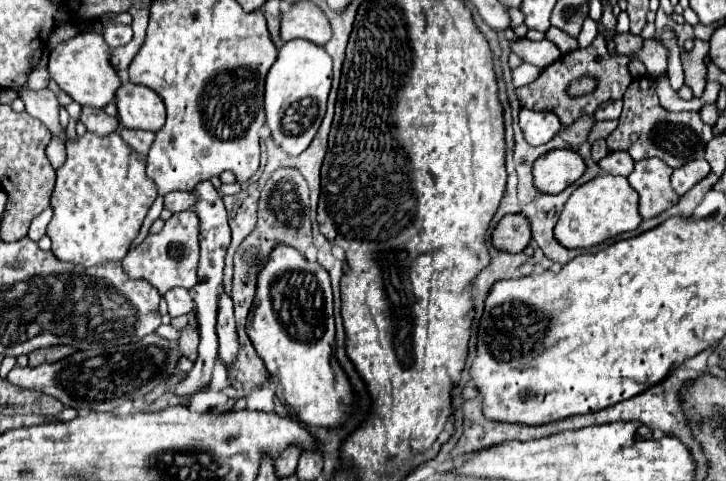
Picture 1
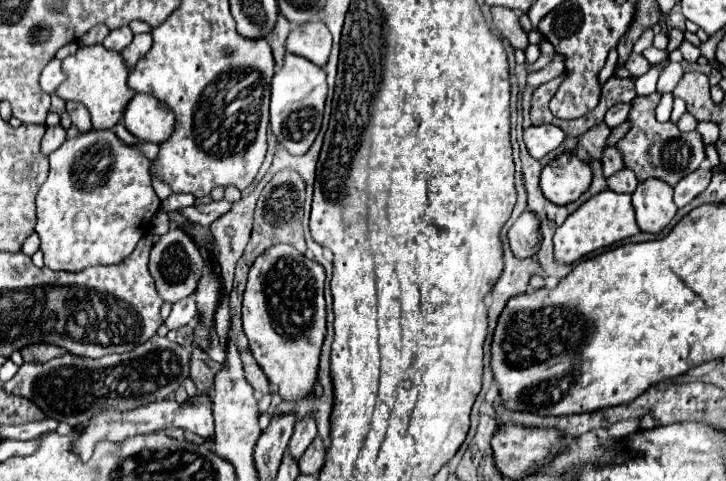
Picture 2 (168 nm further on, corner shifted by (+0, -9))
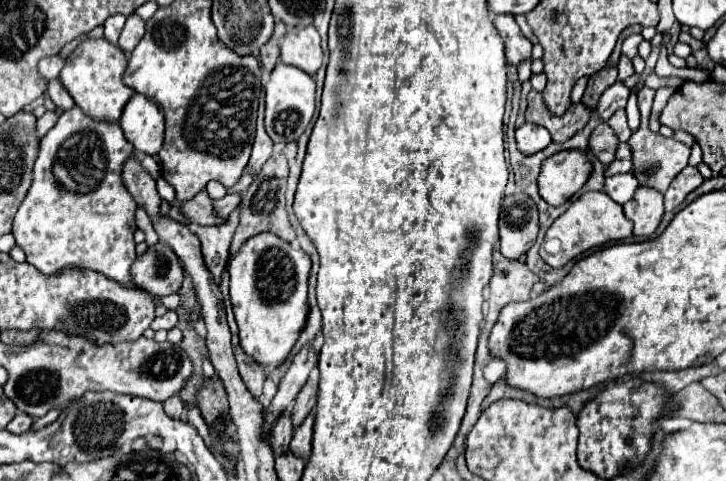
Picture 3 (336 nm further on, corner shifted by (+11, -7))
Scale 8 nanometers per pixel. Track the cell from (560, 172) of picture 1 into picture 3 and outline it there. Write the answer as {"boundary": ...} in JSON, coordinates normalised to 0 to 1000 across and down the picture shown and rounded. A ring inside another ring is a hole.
{"boundary":[[[780,312],[758,324],[744,353],[744,407],[760,424],[774,428],[785,416],[815,362],[815,337],[802,312]]]}

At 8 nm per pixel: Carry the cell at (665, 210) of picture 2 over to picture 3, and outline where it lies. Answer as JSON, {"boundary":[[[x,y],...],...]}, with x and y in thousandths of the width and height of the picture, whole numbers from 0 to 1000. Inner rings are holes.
{"boundary":[[[882,387],[873,412],[860,424],[860,445],[873,462],[873,491],[898,491],[915,445],[912,403]]]}

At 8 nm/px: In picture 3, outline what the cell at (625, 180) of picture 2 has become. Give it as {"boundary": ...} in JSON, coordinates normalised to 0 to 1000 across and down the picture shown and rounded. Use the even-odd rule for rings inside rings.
{"boundary":[[[848,362],[835,370],[835,403],[851,424],[862,424],[873,407],[879,387],[882,383],[873,362]]]}

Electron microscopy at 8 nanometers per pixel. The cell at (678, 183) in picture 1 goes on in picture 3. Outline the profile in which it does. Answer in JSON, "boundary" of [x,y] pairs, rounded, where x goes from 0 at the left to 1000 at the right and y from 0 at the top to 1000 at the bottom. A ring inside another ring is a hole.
{"boundary":[[[945,345],[923,383],[923,391],[915,403],[915,437],[928,437],[931,428],[937,428],[942,420],[942,412],[959,395],[964,383],[970,378],[967,362],[961,358],[961,349],[956,345]]]}

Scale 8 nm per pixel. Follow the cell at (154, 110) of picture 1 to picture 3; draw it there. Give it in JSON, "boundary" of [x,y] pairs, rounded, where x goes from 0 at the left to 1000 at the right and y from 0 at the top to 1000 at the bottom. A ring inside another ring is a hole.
{"boundary":[[[185,195],[174,216],[165,262],[171,287],[193,320],[218,320],[226,295],[226,237],[223,229],[196,195]]]}

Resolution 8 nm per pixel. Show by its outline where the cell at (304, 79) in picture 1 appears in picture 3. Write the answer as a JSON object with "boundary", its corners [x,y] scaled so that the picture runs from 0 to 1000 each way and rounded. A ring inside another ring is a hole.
{"boundary":[[[386,133],[380,146],[375,146],[372,170],[366,175],[366,274],[375,295],[402,295],[413,287],[433,237],[433,191],[433,162],[408,137]]]}

